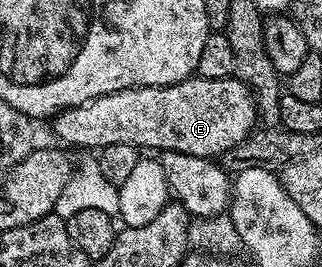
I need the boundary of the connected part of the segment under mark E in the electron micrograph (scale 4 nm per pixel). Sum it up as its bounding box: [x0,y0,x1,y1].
[54,76,257,160]

